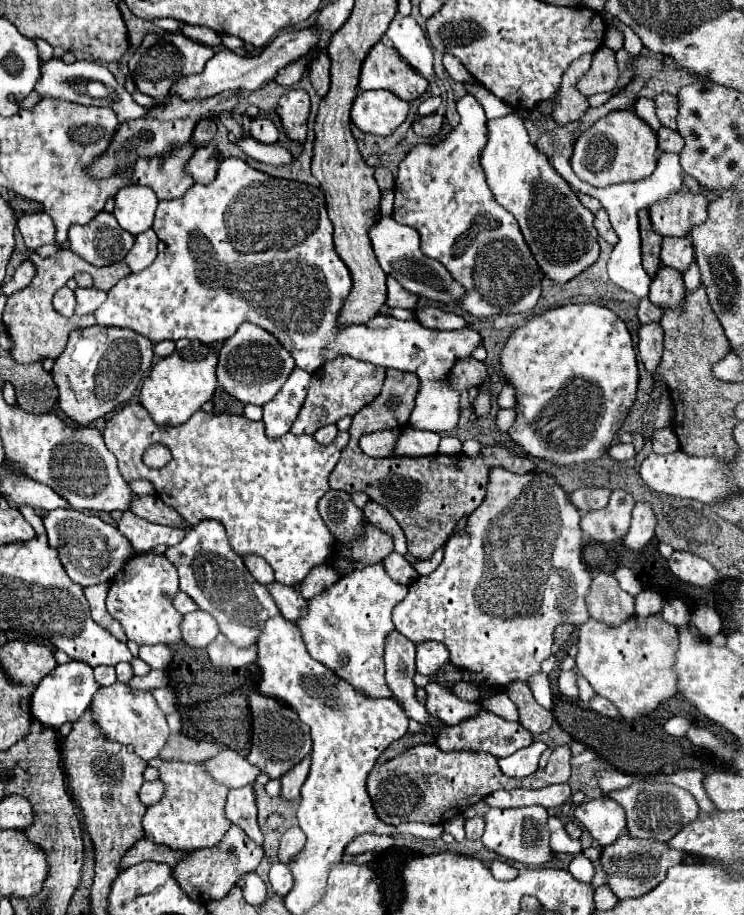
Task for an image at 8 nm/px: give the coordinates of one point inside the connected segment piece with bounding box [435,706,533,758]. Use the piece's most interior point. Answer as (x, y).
(485, 732)

